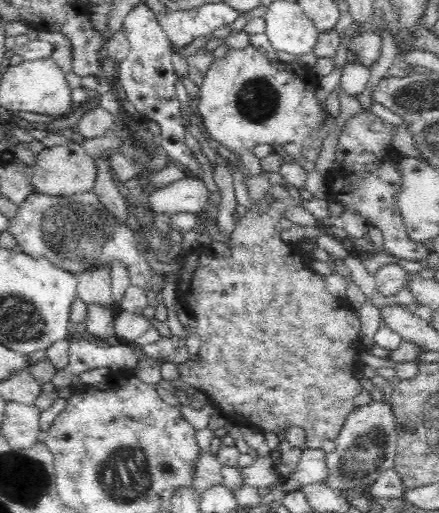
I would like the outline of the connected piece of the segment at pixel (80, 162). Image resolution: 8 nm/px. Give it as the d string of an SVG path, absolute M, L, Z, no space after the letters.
M70 140L62 146L46 147L35 157L35 172L31 180L34 193L69 197L93 191L97 177L97 161L84 151L80 142Z

